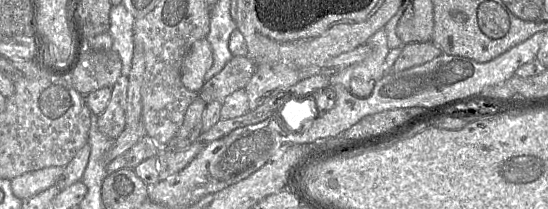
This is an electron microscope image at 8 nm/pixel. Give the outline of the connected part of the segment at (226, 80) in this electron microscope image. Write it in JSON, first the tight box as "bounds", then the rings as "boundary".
{"bounds":[199,56,256,104],"boundary":[[[233,56],[219,73],[205,82],[199,96],[206,104],[213,101],[223,103],[228,95],[245,88],[256,68],[250,57]]]}

